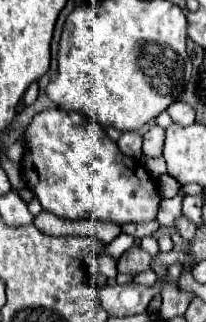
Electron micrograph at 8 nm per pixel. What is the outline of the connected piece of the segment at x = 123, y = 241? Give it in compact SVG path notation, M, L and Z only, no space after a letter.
M122 232L122 234L120 234L118 238L114 238L112 242L105 243L103 250L96 252L94 256L97 257L101 253L104 253L118 260L118 258L120 258L120 256L122 256L122 254L124 254L124 252L126 252L126 250L128 250L132 244L134 244L134 238Z

